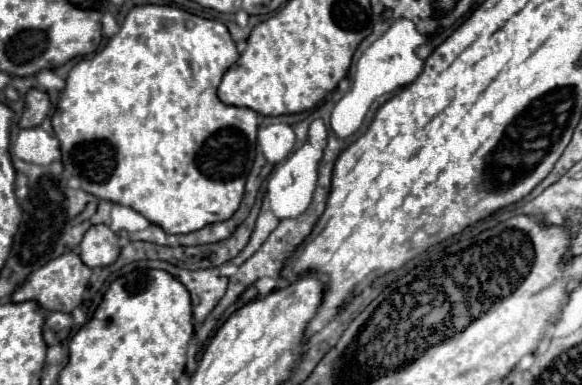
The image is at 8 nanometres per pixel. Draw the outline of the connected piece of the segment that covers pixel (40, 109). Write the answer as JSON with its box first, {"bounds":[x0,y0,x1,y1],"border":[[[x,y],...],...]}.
{"bounds":[20,89,50,127],"border":[[[30,89],[26,93],[26,107],[24,107],[24,115],[20,119],[20,127],[38,127],[46,115],[50,113],[50,97],[46,91],[40,89]]]}

